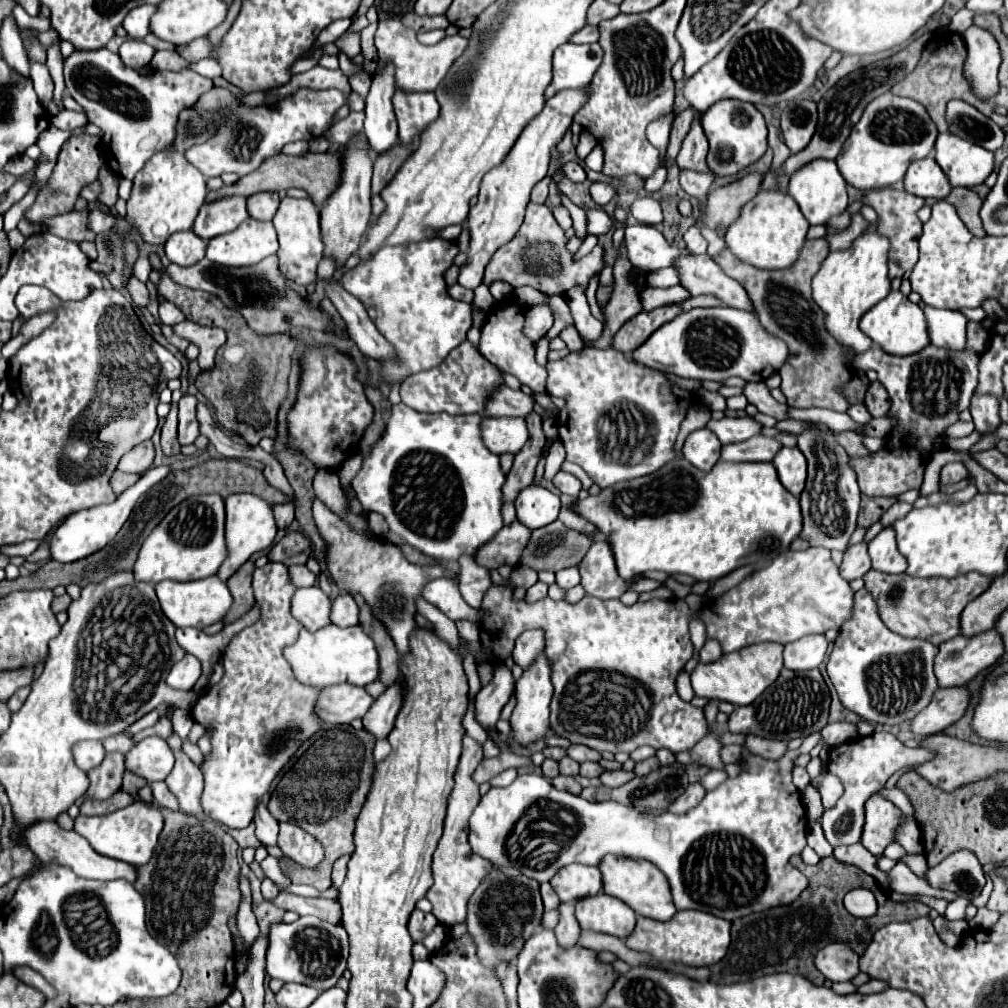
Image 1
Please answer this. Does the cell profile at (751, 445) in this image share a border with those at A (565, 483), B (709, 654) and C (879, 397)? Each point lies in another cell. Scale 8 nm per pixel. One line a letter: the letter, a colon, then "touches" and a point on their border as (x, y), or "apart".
A: apart
B: apart
C: apart

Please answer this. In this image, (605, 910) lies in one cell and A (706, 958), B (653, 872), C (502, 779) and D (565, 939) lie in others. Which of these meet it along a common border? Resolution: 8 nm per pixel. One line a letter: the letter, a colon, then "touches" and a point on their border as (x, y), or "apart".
A: touches (633, 929)
B: touches (622, 901)
C: apart
D: touches (576, 916)

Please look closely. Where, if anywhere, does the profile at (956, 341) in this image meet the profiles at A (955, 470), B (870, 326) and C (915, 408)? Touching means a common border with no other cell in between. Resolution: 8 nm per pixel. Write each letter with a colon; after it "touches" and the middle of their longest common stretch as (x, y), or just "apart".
A: apart
B: touches (926, 326)
C: touches (946, 348)

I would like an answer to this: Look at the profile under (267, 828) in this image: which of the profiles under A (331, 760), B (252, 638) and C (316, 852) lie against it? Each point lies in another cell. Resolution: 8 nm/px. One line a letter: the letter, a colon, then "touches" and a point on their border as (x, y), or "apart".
A: touches (272, 815)
B: touches (256, 810)
C: touches (278, 834)

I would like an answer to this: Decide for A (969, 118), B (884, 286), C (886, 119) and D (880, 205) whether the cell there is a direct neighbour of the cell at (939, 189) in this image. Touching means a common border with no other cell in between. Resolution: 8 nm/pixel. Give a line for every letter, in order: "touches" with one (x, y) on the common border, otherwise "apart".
A: apart
B: apart
C: touches (912, 162)
D: touches (912, 193)

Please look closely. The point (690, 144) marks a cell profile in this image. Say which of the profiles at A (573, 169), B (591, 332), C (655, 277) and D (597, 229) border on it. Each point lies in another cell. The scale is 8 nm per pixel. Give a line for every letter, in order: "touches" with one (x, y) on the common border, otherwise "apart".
A: apart
B: apart
C: apart
D: apart

